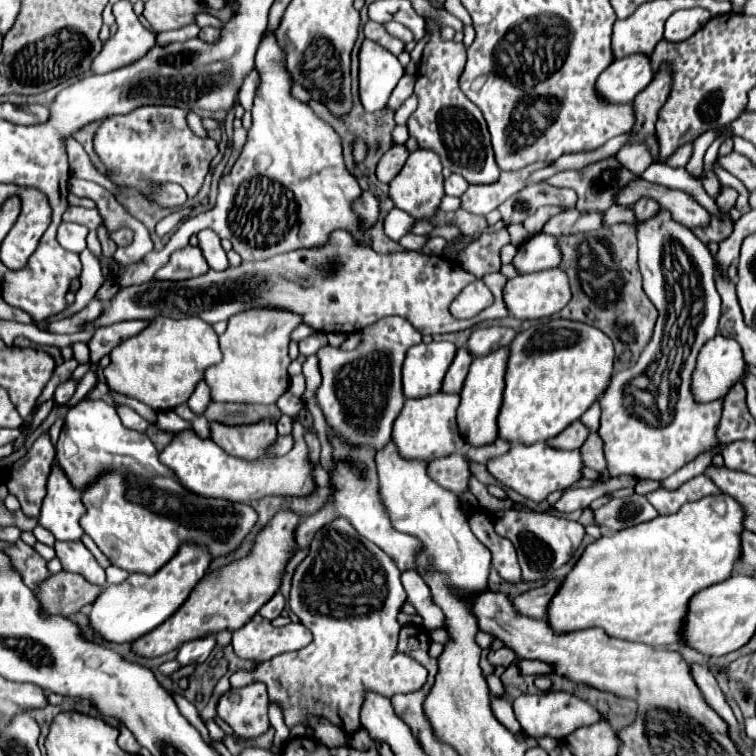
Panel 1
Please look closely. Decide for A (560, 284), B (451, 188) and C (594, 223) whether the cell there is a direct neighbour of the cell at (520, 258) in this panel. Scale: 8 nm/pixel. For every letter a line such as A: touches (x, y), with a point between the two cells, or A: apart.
A: touches (538, 271)
B: apart
C: touches (549, 233)

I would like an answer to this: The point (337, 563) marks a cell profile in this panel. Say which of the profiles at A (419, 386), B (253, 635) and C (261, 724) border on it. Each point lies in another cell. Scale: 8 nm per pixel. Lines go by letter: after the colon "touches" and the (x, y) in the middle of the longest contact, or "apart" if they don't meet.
A: apart
B: touches (295, 649)
C: touches (255, 681)

